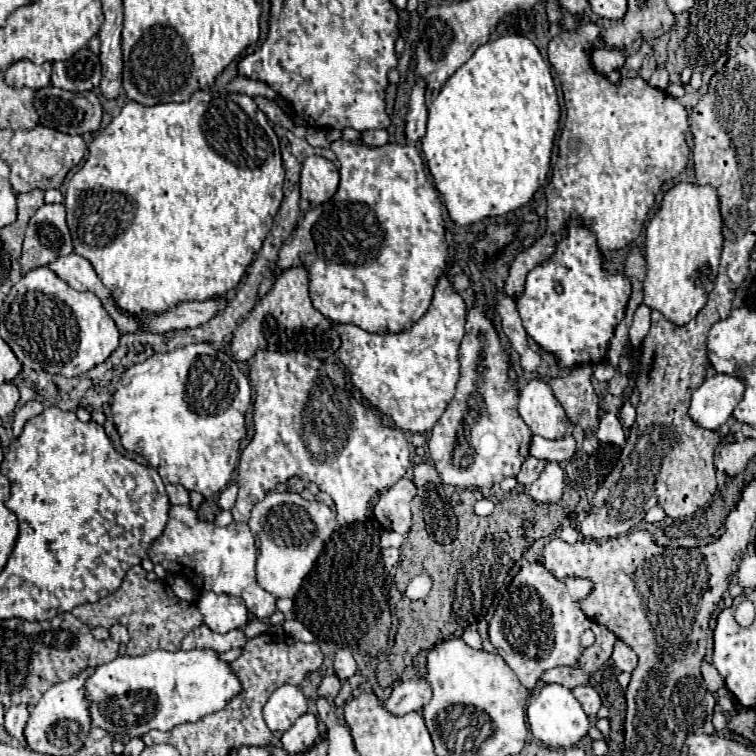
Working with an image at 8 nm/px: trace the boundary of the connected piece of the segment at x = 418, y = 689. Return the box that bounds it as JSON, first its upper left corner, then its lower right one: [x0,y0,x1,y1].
[384,651,432,716]

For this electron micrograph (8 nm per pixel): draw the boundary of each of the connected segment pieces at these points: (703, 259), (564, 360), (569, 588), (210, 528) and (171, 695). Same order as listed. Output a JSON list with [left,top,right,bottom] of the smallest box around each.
[[644,182,722,326],[516,226,630,368],[488,562,594,690],[148,506,276,620],[86,650,242,736]]

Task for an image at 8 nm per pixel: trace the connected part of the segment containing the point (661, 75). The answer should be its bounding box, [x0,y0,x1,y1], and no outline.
[652,66,668,90]

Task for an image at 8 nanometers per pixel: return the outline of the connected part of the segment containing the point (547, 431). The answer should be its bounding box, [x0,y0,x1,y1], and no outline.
[518,378,568,440]

